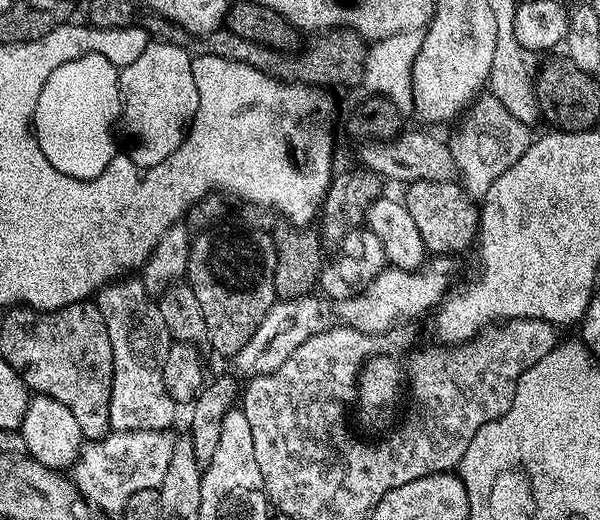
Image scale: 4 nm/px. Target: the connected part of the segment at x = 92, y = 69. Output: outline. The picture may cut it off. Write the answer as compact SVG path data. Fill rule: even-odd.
M101 54L80 55L65 60L62 65L47 75L35 105L32 129L45 162L53 165L60 175L74 177L76 180L93 180L101 176L107 165L118 153L112 129L121 120L122 101L120 75L117 64L107 61Z

